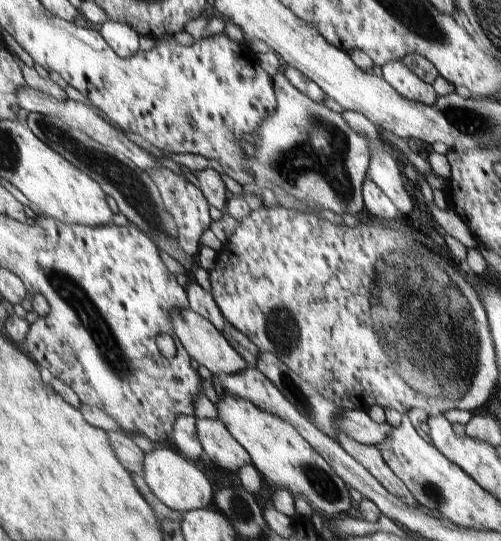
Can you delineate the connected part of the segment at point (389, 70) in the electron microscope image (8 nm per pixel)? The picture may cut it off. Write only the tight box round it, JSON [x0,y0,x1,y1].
[381,61,437,107]

